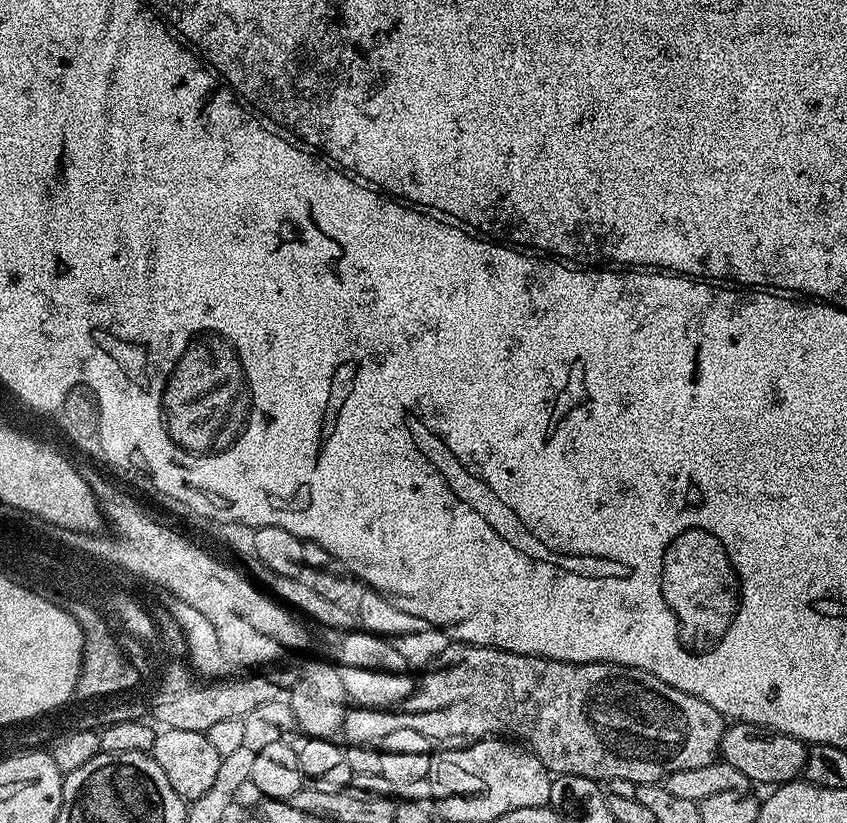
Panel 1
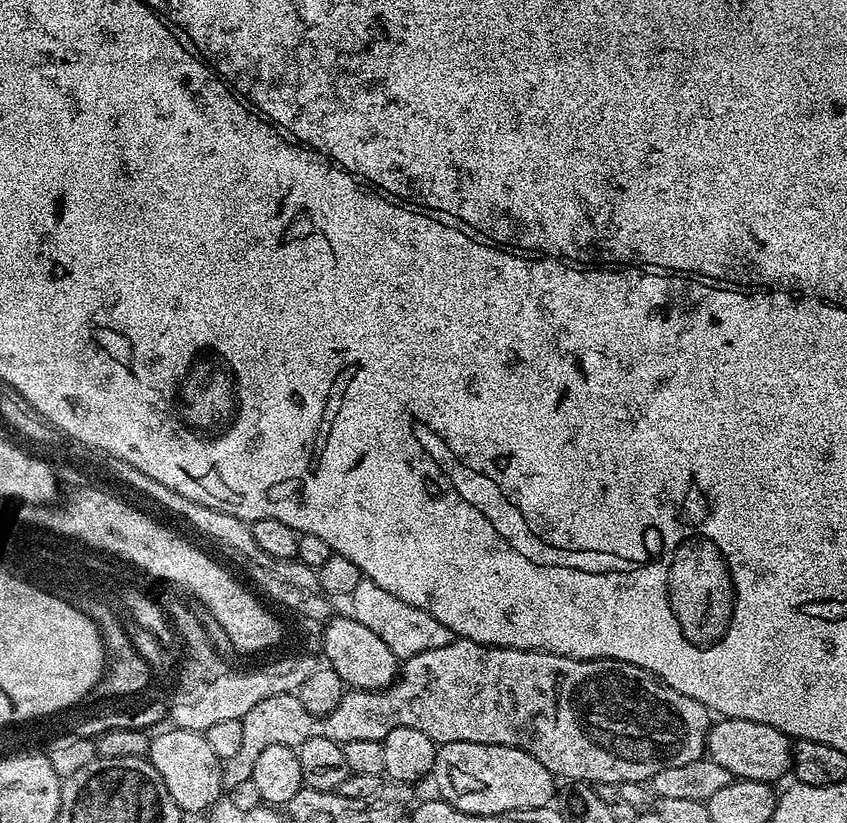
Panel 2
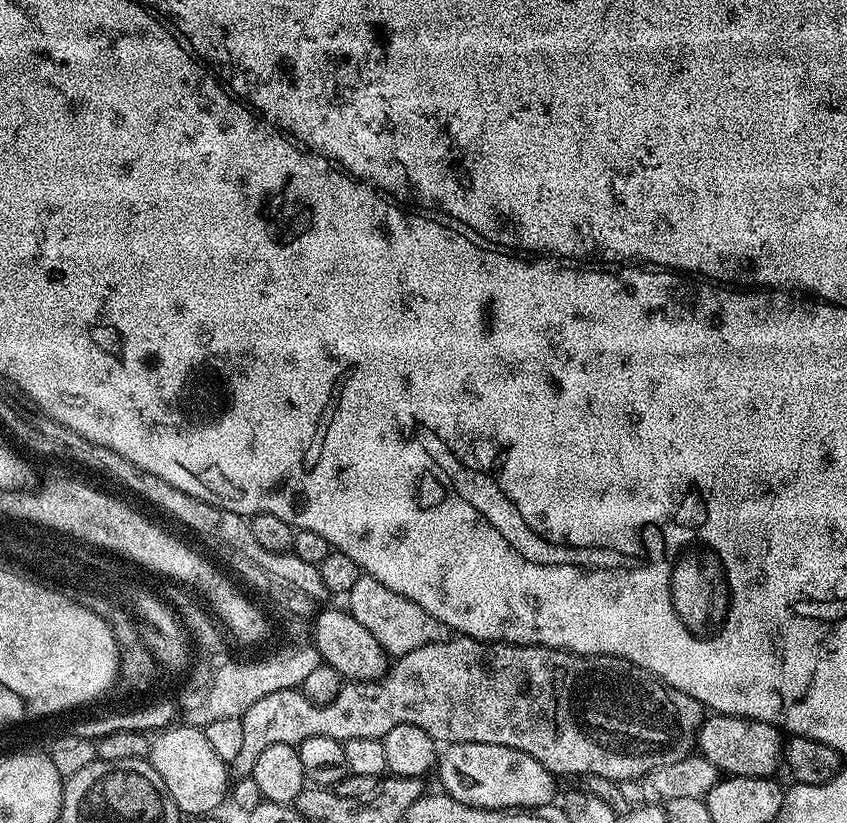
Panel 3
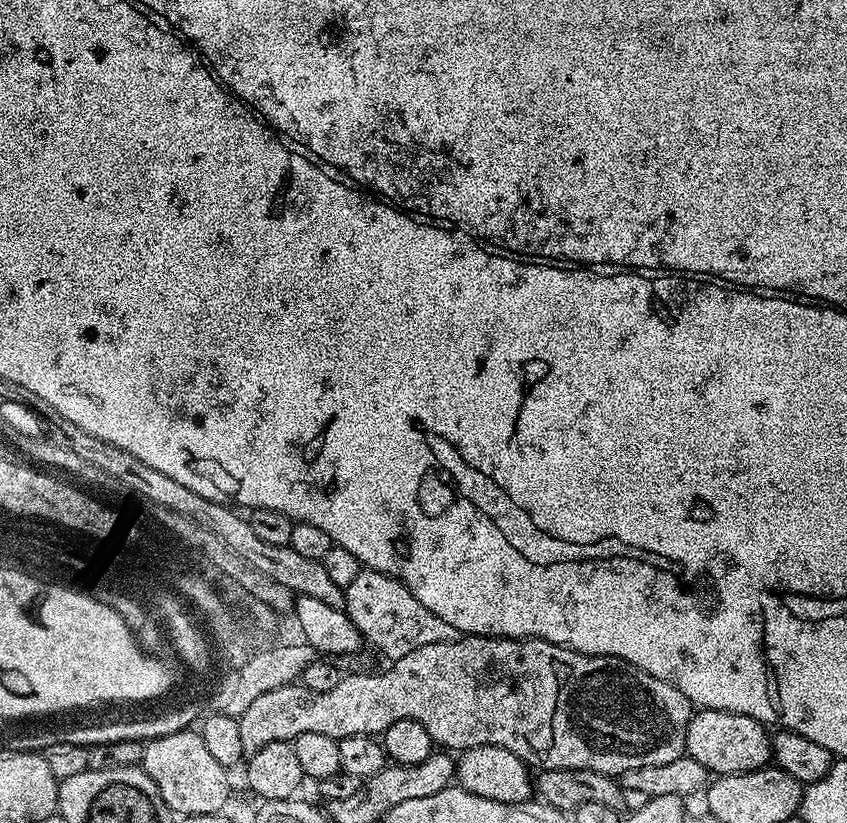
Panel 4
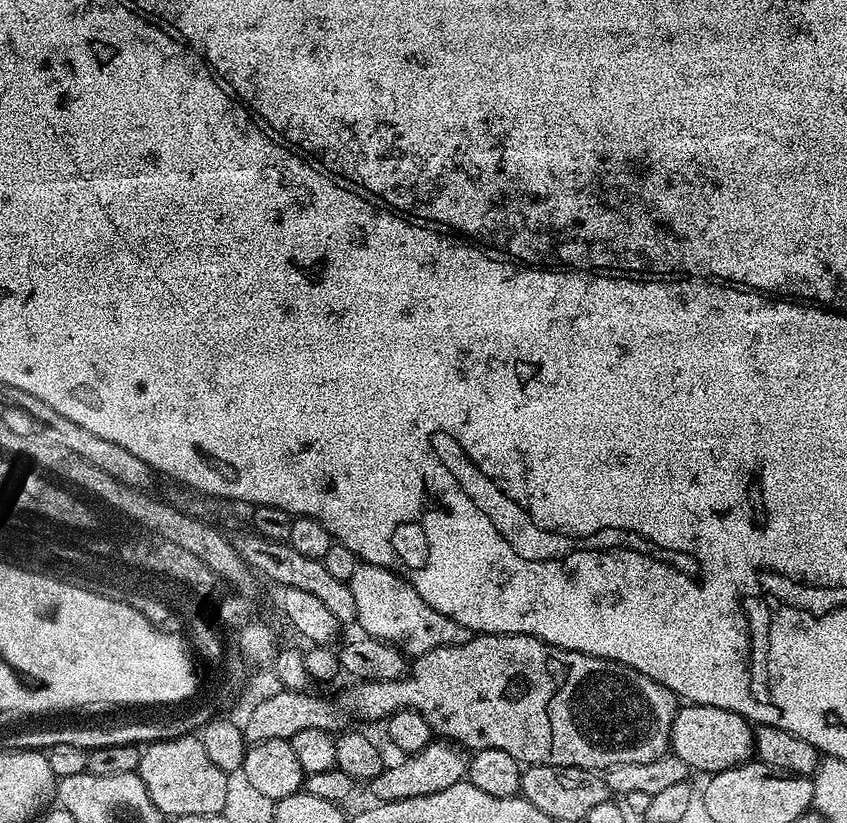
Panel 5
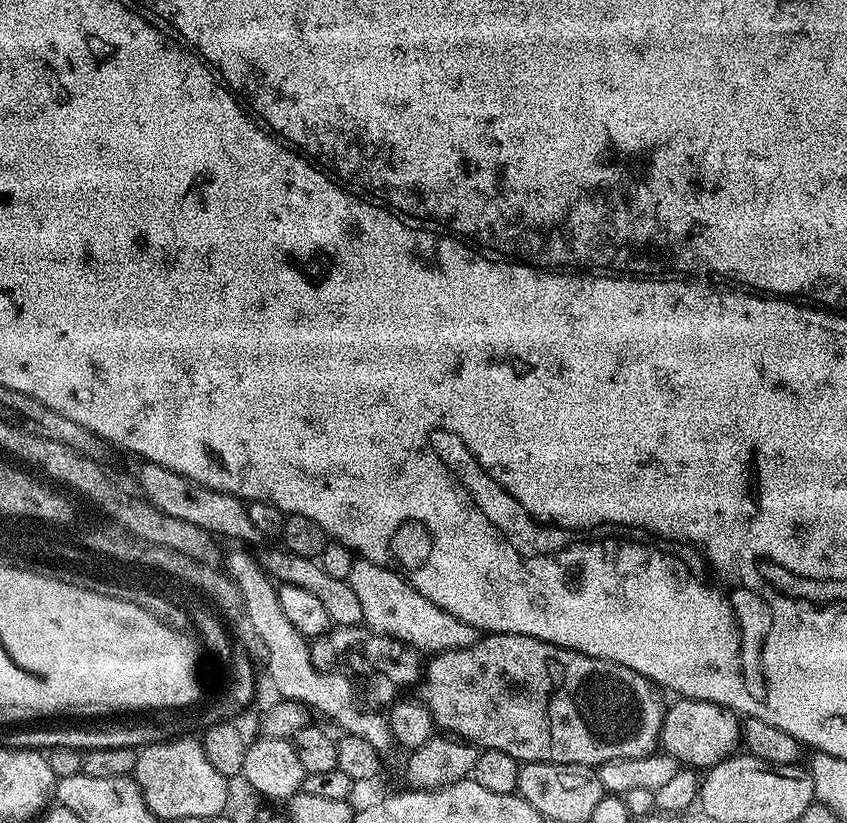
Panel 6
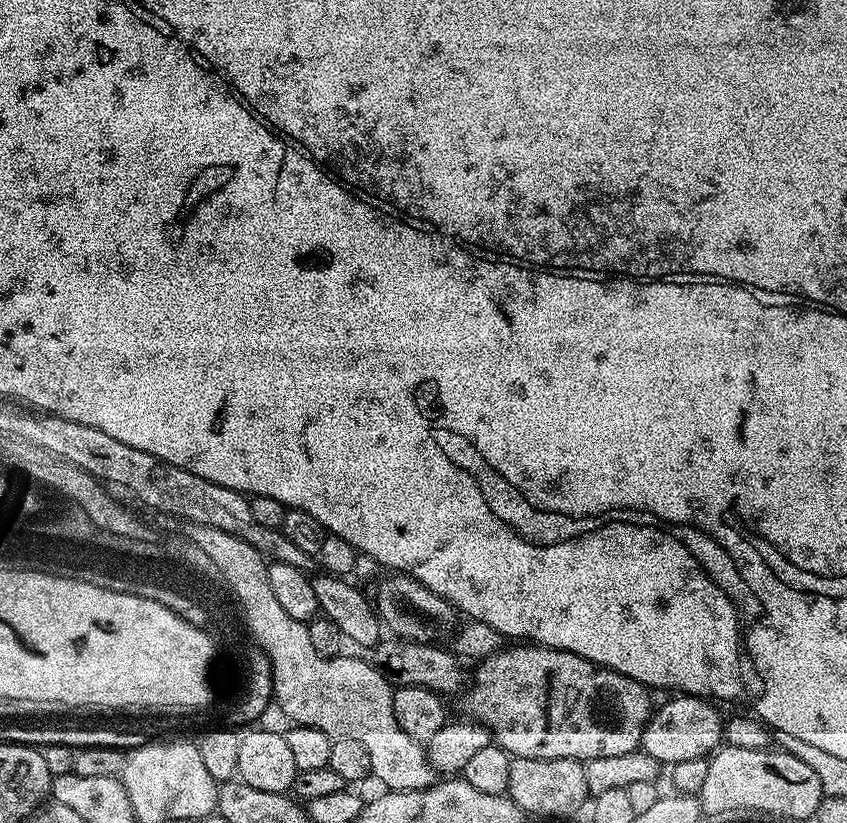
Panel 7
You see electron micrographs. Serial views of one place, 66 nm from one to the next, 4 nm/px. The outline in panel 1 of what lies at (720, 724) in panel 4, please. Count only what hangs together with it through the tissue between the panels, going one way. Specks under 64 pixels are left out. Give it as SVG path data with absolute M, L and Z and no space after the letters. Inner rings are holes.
M732 722L725 727L722 734L720 756L723 763L734 766L734 770L742 770L744 777L753 785L779 786L789 784L803 773L808 748L803 740L795 740L793 736L781 736L760 724Z

